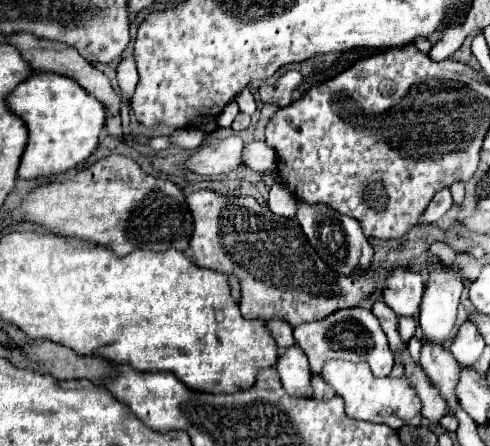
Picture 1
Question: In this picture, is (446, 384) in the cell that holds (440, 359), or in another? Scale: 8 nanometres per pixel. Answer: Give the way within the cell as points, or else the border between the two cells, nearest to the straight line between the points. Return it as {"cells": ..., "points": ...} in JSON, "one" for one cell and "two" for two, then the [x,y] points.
{"cells":"one","points":[[444,372]]}

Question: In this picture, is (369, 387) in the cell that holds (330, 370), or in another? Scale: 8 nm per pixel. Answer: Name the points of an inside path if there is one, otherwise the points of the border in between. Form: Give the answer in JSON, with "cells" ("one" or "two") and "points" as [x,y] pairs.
{"cells":"one","points":[[350,388]]}

